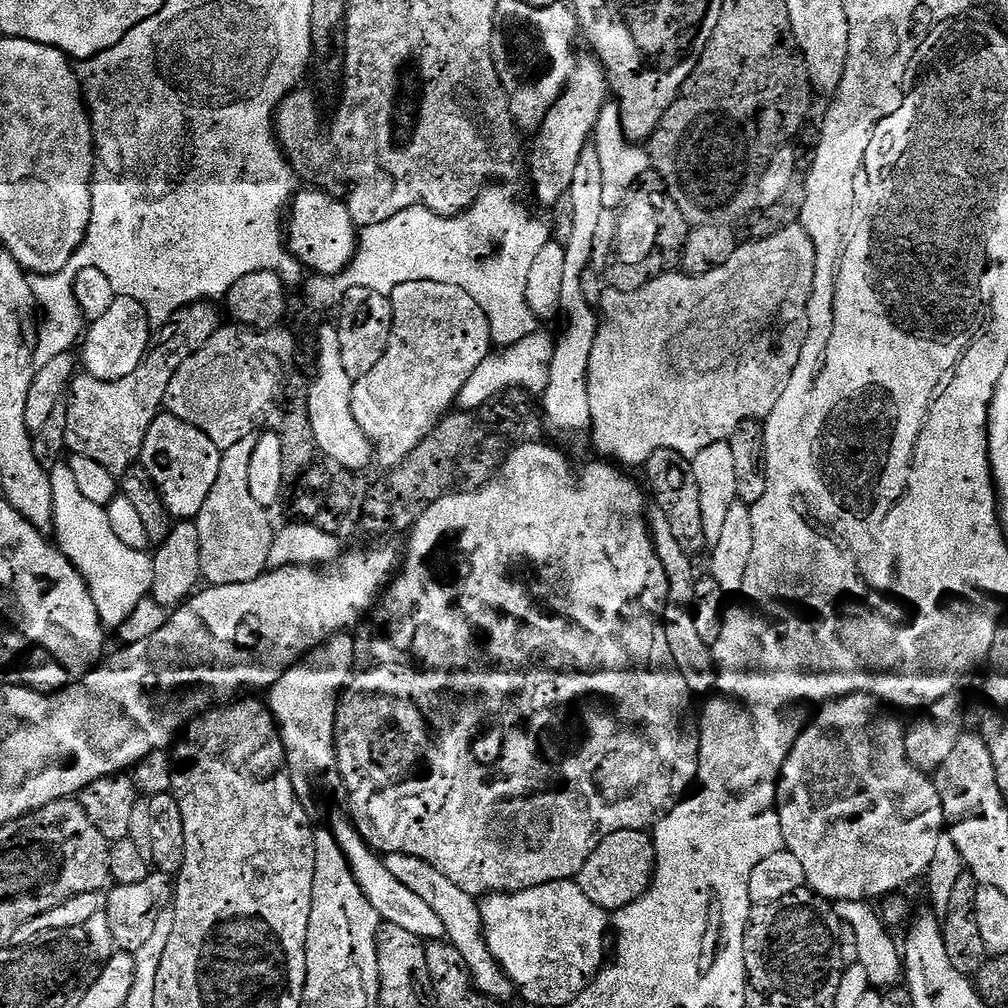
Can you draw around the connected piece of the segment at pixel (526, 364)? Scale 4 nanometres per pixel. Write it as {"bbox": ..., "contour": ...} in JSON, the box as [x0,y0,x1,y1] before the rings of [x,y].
{"bbox":[458,330,554,410],"contour":[[[543,330],[531,332],[526,338],[515,340],[513,344],[501,347],[500,352],[493,351],[466,378],[466,384],[460,390],[458,404],[464,410],[478,410],[490,398],[494,398],[497,392],[506,392],[509,390],[519,390],[529,394],[543,394],[546,390],[548,381],[548,367],[552,361],[552,350],[554,347],[553,337],[547,336]]]}

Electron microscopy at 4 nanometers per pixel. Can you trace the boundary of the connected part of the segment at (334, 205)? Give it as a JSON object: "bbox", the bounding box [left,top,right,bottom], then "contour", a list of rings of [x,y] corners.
{"bbox":[286,191,358,277],"contour":[[[297,191],[290,201],[290,211],[286,216],[286,248],[295,259],[297,256],[306,267],[313,268],[316,271],[313,273],[321,277],[333,276],[350,262],[358,229],[341,200],[335,200],[327,192],[308,191],[312,192]]]}

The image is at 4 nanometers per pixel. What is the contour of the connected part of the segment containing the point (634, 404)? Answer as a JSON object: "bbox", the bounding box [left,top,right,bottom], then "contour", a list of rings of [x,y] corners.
{"bbox":[588,222,815,466],"contour":[[[792,222],[785,228],[778,229],[773,236],[764,236],[761,240],[750,241],[749,244],[741,243],[736,252],[730,254],[726,263],[701,276],[690,276],[683,270],[669,270],[663,276],[654,278],[649,284],[633,292],[605,291],[598,305],[598,327],[593,349],[590,350],[590,366],[588,367],[590,433],[592,432],[593,446],[604,455],[601,457],[620,466],[625,466],[624,464],[647,465],[650,454],[654,454],[654,450],[674,450],[679,456],[691,458],[697,456],[702,450],[706,450],[706,446],[714,446],[714,442],[731,440],[733,434],[747,420],[760,422],[767,418],[774,410],[774,406],[778,406],[778,398],[782,398],[786,386],[790,386],[794,366],[798,366],[798,358],[802,354],[808,319],[808,303],[812,297],[815,273],[814,242],[799,223]]]}

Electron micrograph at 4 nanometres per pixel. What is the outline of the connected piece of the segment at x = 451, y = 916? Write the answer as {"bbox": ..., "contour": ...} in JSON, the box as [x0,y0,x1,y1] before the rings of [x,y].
{"bbox":[382,854,513,1001],"contour":[[[390,854],[384,856],[382,861],[390,875],[398,878],[398,882],[406,886],[406,890],[422,898],[422,902],[426,902],[426,906],[430,906],[430,910],[438,914],[438,922],[442,922],[447,943],[456,948],[458,954],[462,954],[469,972],[472,973],[472,983],[475,984],[476,989],[498,1001],[503,1001],[504,996],[513,995],[512,984],[497,967],[496,960],[488,953],[480,927],[480,910],[477,901],[462,890],[458,890],[458,886],[454,886],[454,882],[450,882],[446,874],[442,874],[437,868],[431,868],[420,858]]]}

